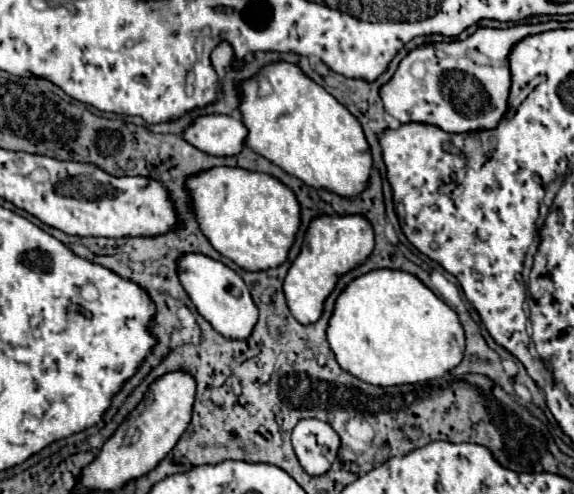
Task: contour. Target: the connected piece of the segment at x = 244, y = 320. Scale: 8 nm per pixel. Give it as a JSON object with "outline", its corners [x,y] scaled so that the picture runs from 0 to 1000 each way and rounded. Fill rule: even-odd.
{"outline":[[[328,512],[310,532],[310,561],[317,581],[345,621],[345,634],[394,686],[432,686],[449,650],[449,621],[411,549],[390,532],[348,512]]]}

